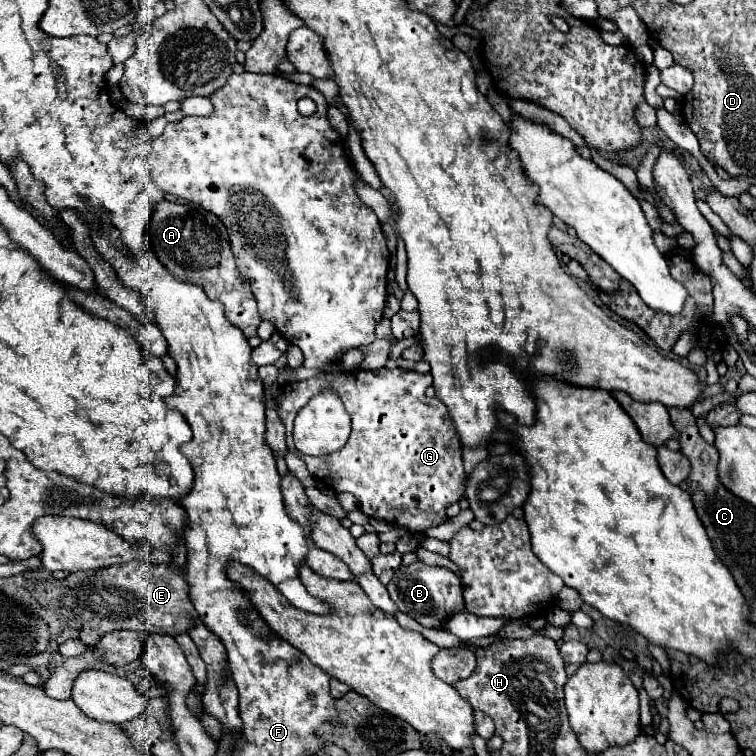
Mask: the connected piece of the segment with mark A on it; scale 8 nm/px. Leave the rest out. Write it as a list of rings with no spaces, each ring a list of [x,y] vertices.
[[[166,200],[160,202],[148,224],[148,244],[172,274],[182,276],[192,284],[200,284],[208,298],[220,300],[224,304],[228,322],[240,328],[246,338],[256,336],[260,316],[250,292],[250,284],[246,284],[246,278],[236,270],[228,236],[208,222],[200,210],[194,210],[186,204],[174,204]]]

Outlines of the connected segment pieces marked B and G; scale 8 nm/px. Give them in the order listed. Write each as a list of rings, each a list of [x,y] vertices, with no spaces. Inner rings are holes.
[[[414,562],[410,566],[400,566],[398,574],[392,576],[388,582],[388,594],[396,602],[398,610],[412,616],[416,622],[420,622],[426,628],[442,630],[442,624],[446,618],[450,618],[454,612],[464,612],[464,598],[462,598],[462,582],[452,570],[428,566],[424,562]]]
[[[352,370],[338,374],[322,374],[304,382],[282,384],[276,396],[278,418],[286,426],[288,450],[298,452],[292,444],[292,426],[300,408],[316,394],[332,388],[344,402],[352,418],[352,434],[346,446],[326,456],[300,456],[308,472],[320,478],[334,492],[350,492],[356,496],[366,516],[386,520],[422,534],[446,520],[446,508],[464,498],[462,446],[448,408],[438,398],[428,398],[424,390],[432,384],[430,374],[408,370]]]

